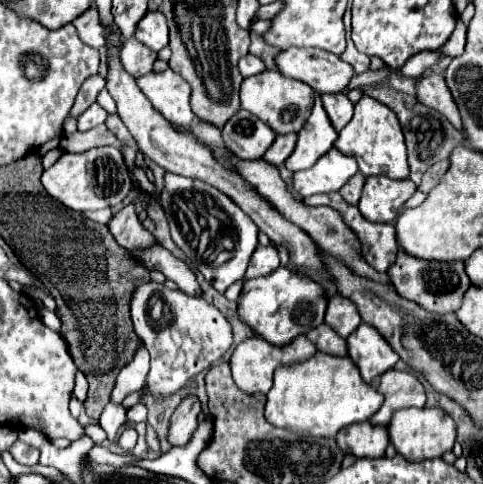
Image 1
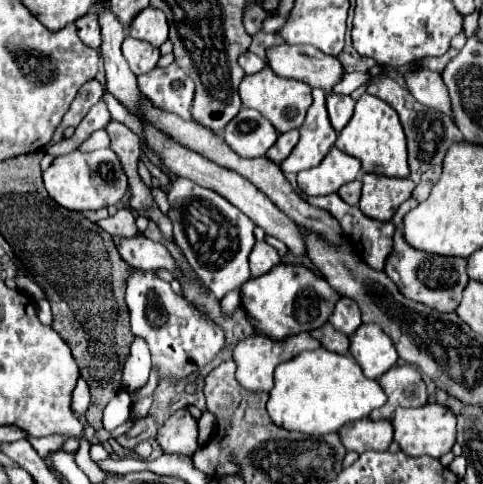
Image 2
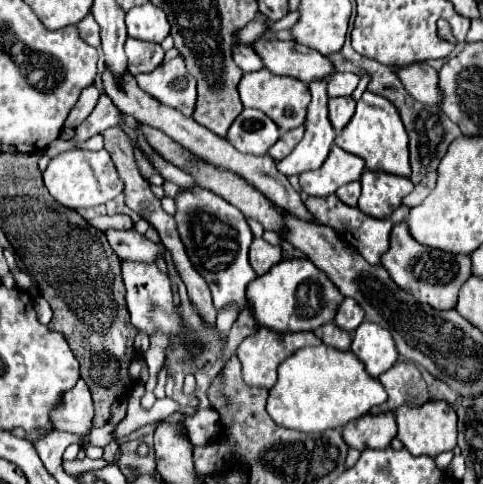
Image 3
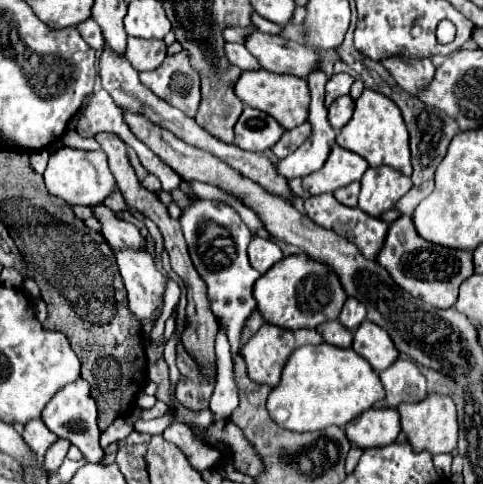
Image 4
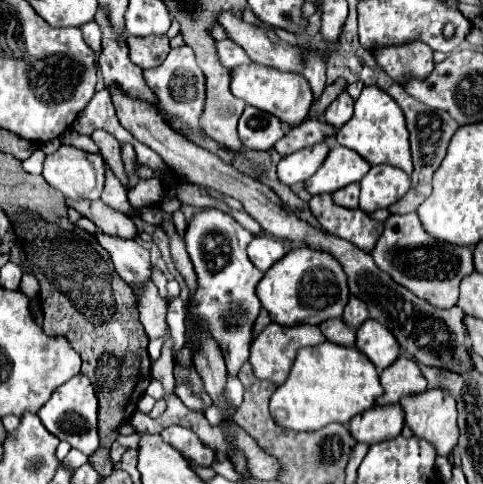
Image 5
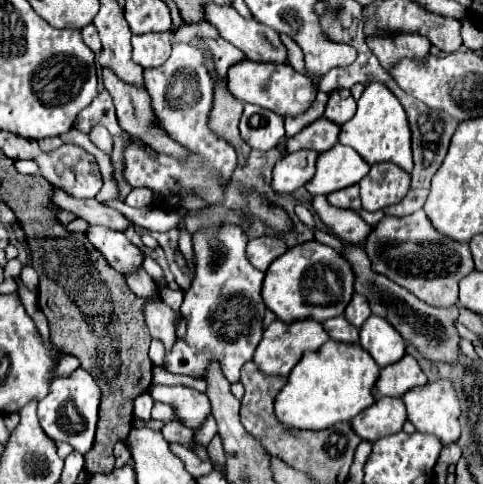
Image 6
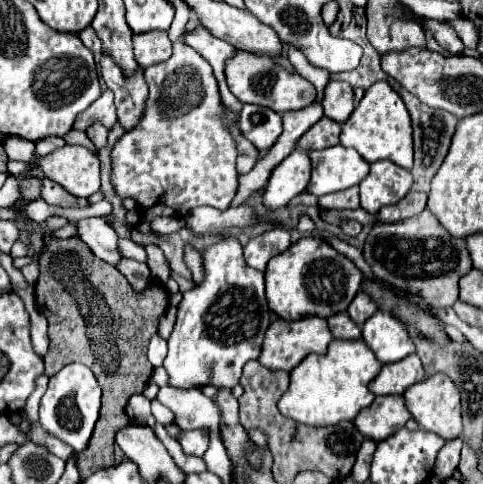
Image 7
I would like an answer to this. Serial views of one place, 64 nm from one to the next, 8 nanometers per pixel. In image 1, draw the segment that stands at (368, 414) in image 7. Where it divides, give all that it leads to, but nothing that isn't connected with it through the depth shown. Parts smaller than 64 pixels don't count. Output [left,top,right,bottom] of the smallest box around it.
[336,422,390,458]

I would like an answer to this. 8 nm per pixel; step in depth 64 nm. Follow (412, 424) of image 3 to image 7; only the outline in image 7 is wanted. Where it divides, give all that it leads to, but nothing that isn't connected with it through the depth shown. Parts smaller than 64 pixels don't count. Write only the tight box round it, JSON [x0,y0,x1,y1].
[404,372,462,440]

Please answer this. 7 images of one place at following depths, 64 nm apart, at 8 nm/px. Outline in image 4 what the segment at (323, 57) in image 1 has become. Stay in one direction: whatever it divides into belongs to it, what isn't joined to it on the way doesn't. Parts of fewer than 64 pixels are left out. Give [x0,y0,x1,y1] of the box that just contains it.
[244,30,318,78]

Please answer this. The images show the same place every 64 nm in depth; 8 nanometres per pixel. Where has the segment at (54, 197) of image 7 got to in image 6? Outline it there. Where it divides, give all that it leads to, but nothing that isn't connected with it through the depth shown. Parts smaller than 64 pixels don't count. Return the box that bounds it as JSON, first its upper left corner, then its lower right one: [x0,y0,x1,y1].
[52,188,128,232]

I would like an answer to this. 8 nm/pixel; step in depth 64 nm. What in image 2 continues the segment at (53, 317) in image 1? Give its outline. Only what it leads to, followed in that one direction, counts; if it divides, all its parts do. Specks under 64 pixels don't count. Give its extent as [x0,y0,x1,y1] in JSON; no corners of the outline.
[36,300,53,326]

